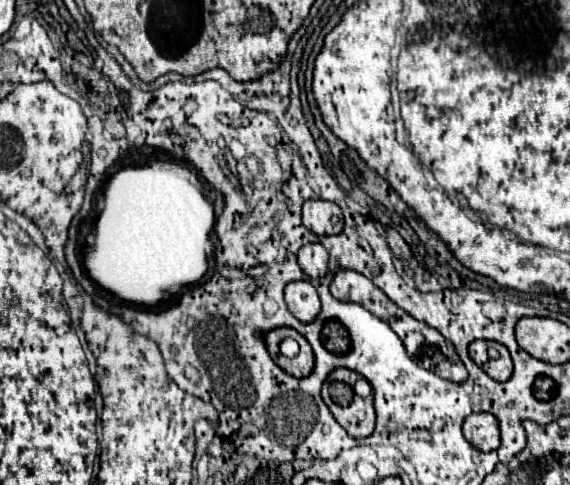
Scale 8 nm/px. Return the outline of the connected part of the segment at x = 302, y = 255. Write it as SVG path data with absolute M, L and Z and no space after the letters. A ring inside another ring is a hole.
M306 244L298 252L298 264L310 278L320 278L328 270L328 252L322 244Z

